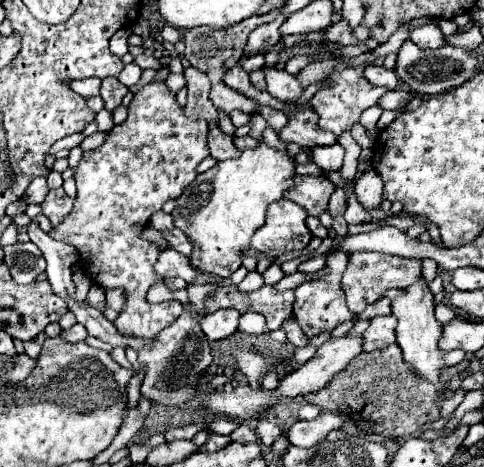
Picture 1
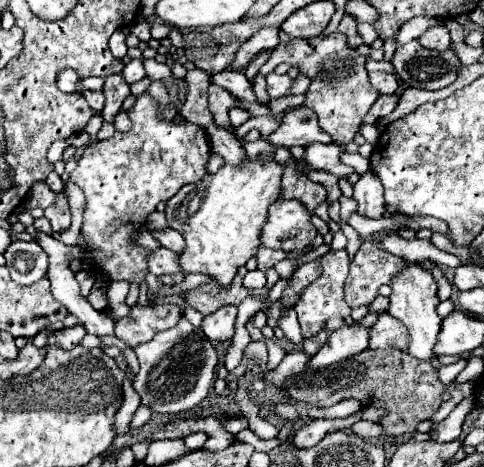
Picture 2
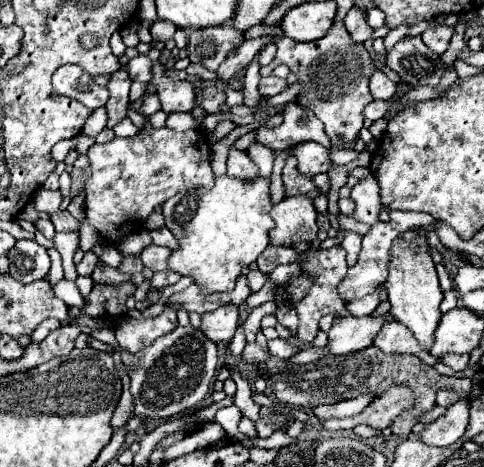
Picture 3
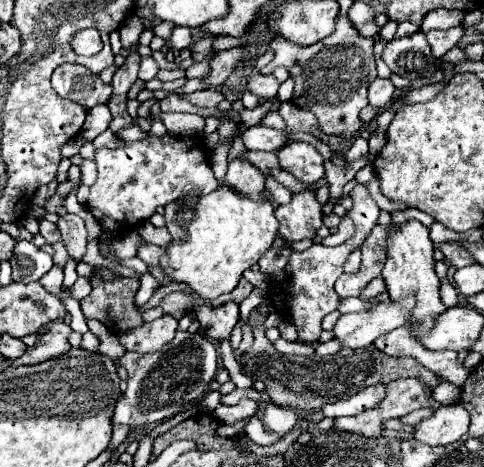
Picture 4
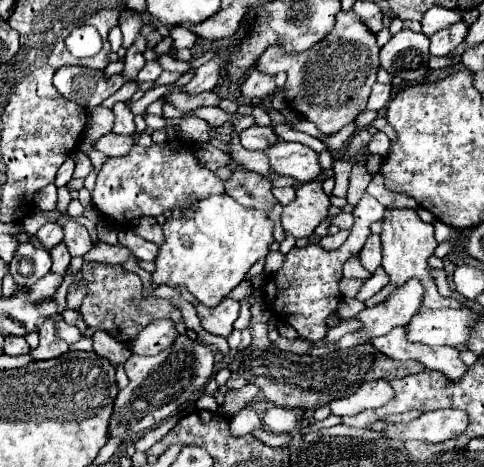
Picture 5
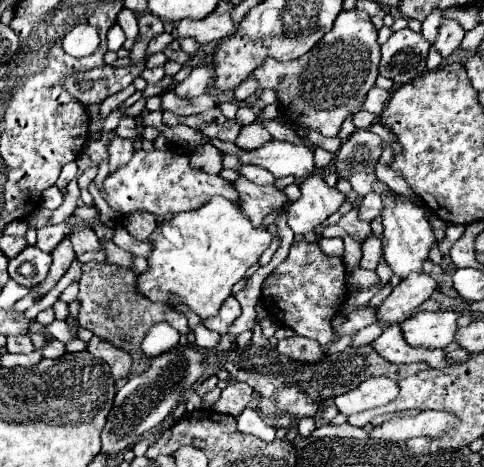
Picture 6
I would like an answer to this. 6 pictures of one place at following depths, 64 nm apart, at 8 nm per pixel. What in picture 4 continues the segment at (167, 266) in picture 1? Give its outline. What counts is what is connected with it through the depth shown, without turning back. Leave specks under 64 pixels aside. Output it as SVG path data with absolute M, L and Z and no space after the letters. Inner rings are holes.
M140 244L138 246L138 258L142 258L148 266L160 266L160 258L166 254L164 248L154 244Z

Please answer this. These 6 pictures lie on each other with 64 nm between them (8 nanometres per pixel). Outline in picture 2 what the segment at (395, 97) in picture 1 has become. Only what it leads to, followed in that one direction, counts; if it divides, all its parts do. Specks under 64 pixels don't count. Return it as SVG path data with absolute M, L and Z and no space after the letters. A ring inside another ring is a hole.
M380 94L378 100L374 102L374 106L370 108L370 112L376 116L376 118L384 118L388 116L400 102L400 96L398 94Z

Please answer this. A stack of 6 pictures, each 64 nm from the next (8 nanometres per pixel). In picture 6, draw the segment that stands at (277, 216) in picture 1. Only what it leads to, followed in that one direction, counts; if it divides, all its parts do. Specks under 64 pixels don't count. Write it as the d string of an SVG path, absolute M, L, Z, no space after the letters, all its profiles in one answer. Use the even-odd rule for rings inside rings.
M308 176L300 184L300 192L302 196L286 208L286 220L294 234L306 234L320 226L344 200L344 196L336 188L326 186L320 176Z

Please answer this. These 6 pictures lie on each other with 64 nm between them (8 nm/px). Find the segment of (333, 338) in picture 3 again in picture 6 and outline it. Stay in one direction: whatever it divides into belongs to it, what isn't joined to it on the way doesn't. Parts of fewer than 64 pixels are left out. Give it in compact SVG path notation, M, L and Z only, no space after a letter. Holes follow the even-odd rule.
M418 274L416 276L408 276L404 278L394 290L392 294L382 302L382 306L376 308L376 322L388 326L400 326L404 320L408 320L414 310L430 298L430 294L438 288L438 284L426 274Z

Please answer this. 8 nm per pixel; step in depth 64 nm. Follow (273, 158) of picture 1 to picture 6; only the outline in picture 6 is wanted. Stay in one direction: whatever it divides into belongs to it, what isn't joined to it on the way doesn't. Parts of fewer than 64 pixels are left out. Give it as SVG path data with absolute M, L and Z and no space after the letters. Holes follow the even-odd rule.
M214 196L198 210L180 212L158 226L150 242L154 244L152 256L148 256L150 268L138 276L138 290L150 300L164 304L170 304L168 296L176 294L204 320L220 310L222 302L232 294L232 286L258 262L270 246L272 234L264 226L254 226L228 198Z

